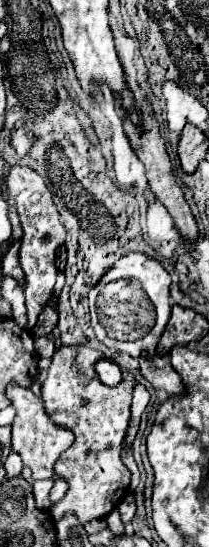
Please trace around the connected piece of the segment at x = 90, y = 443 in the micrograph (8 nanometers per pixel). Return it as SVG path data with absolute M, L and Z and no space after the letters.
M59 347L53 355L47 379L41 385L41 397L45 401L47 415L65 429L75 433L73 445L61 453L55 463L55 475L69 483L65 497L51 507L53 519L61 519L67 511L73 511L81 523L107 517L125 497L131 481L131 473L121 461L121 441L129 423L131 395L135 377L121 369L121 383L117 387L103 385L95 371L99 359L109 359L101 351L89 347Z

